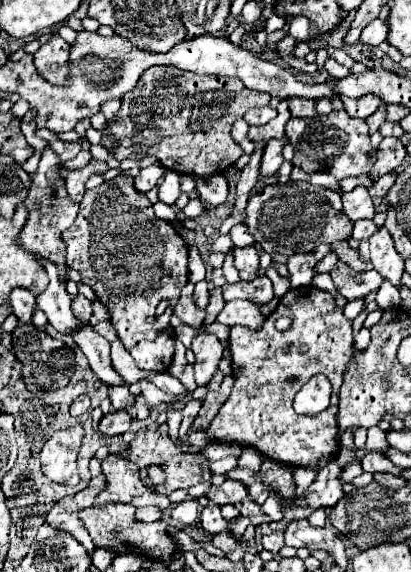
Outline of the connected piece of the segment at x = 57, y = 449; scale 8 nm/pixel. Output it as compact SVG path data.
M75 425L65 431L53 433L53 437L41 449L41 467L43 473L59 485L77 485L77 453L81 449L83 427Z

